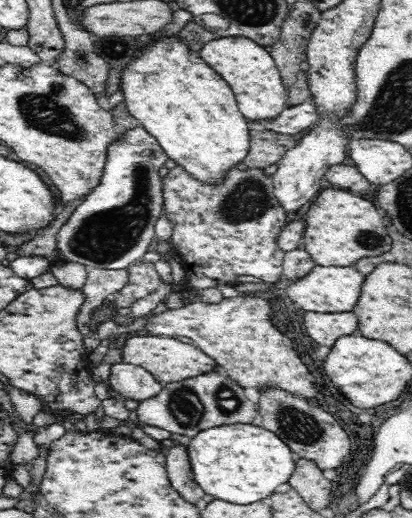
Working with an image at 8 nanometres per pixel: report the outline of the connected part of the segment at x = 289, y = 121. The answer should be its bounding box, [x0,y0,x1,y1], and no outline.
[249,101,316,135]

